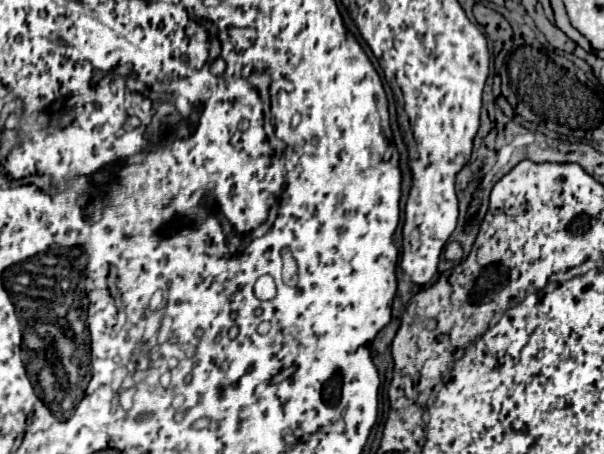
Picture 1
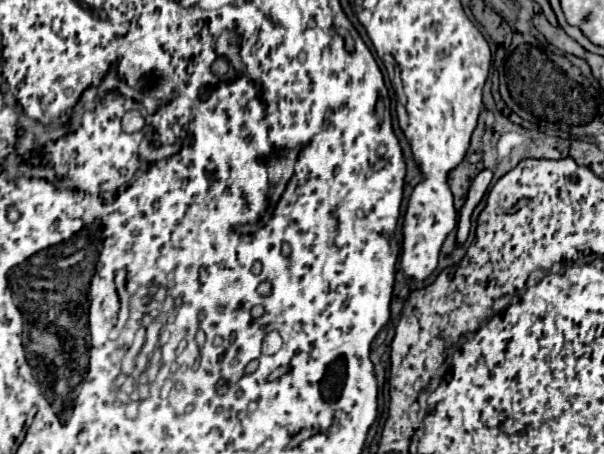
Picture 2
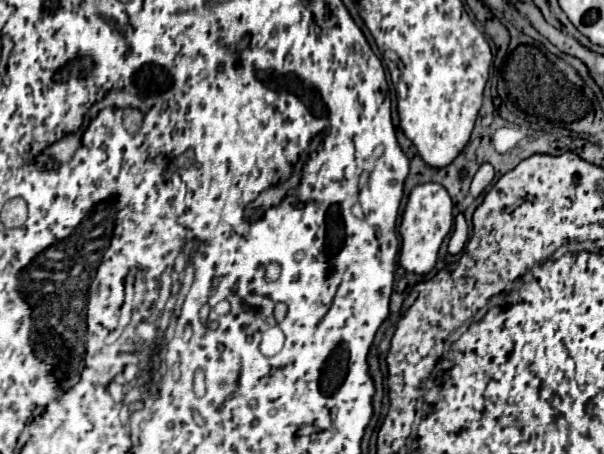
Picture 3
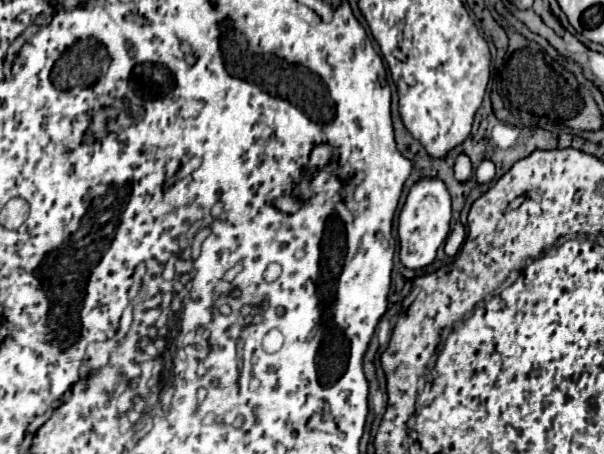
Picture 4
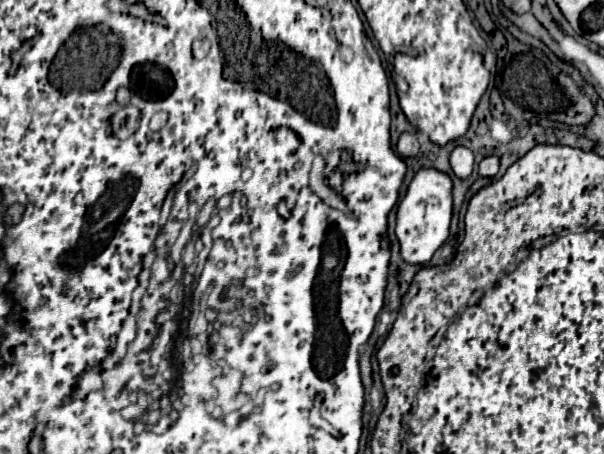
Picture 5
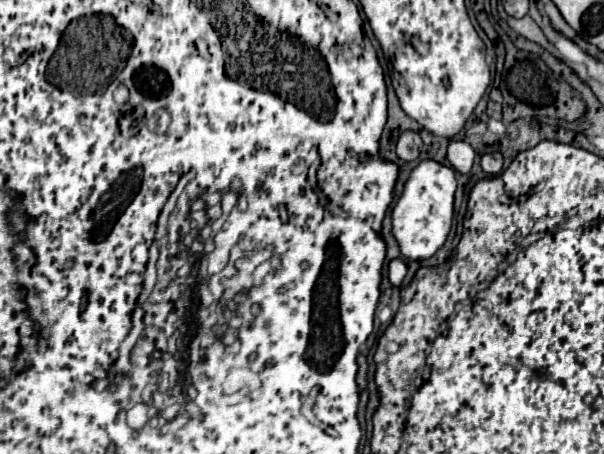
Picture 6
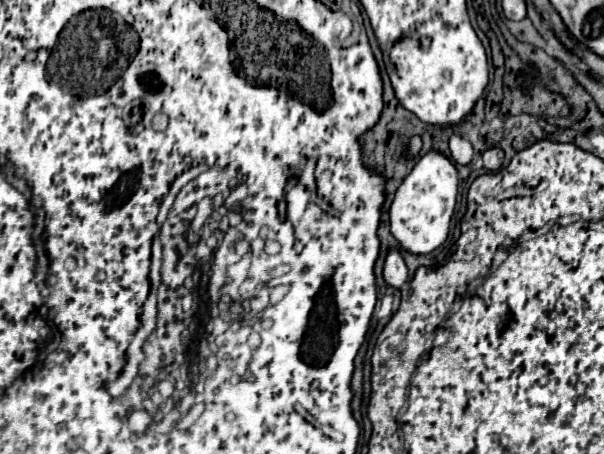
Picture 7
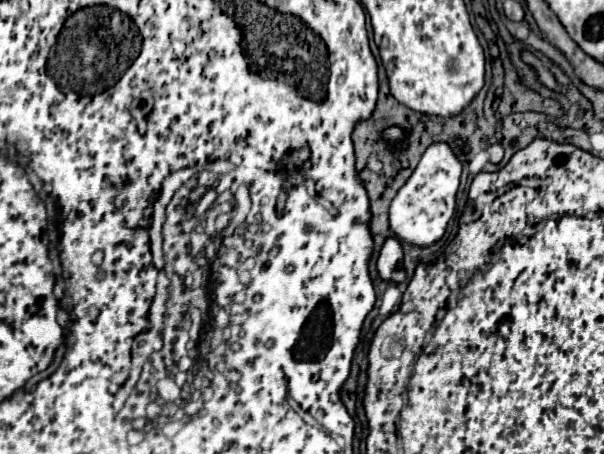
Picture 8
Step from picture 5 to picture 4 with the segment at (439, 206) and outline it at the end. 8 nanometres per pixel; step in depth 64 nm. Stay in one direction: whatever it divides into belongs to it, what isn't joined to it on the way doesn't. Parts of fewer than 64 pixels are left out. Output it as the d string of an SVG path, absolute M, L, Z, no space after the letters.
M422 178L418 180L406 198L406 204L398 218L398 238L400 238L400 262L406 268L420 270L434 262L438 246L448 238L450 232L450 220L452 220L452 206L450 206L450 194L444 188L442 180L430 180Z

